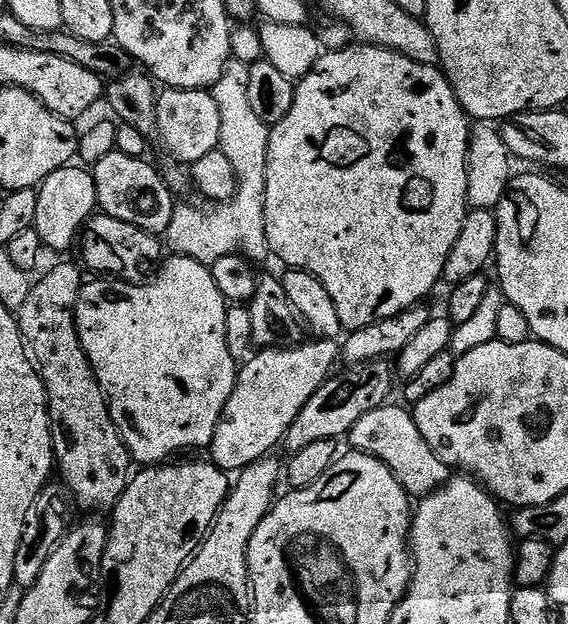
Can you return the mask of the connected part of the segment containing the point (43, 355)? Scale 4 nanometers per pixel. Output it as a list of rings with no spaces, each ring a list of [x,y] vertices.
[[[74,265],[52,266],[39,281],[37,278],[31,284],[28,299],[24,307],[16,310],[16,316],[22,342],[35,366],[40,367],[46,388],[57,476],[62,476],[65,492],[77,508],[79,505],[82,509],[110,511],[131,479],[132,458],[110,417],[106,394],[98,385],[88,355],[80,343],[74,318],[78,293],[84,284],[83,270],[79,269]]]

